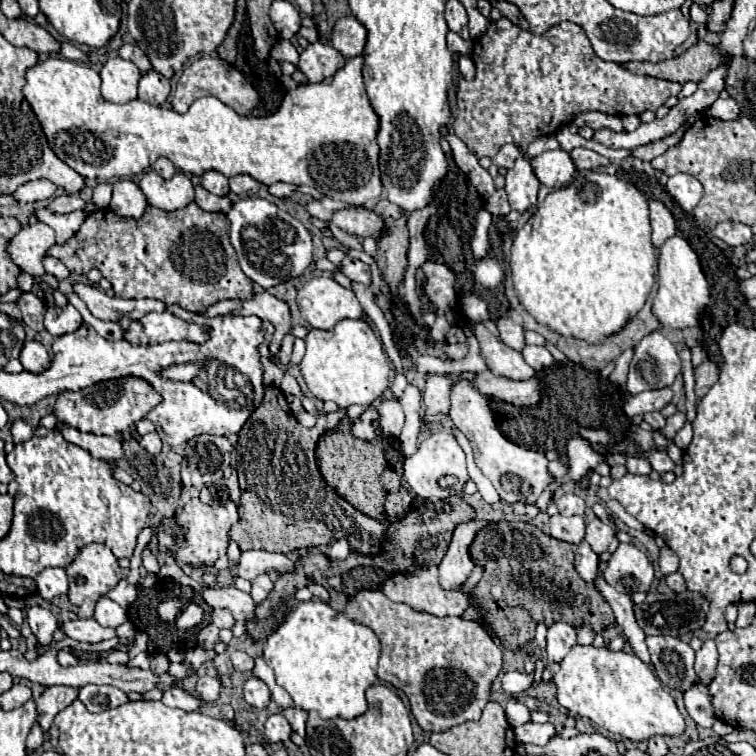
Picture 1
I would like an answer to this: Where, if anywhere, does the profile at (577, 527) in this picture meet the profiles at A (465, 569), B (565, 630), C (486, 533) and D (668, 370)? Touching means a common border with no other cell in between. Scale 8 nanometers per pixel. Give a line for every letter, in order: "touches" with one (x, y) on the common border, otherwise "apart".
A: apart
B: apart
C: touches (562, 540)
D: apart

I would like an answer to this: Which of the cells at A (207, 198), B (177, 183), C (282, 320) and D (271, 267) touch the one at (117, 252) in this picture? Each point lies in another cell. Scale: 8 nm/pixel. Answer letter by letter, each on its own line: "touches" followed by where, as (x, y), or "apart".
A: touches (206, 210)
B: touches (156, 207)
C: touches (229, 300)
D: touches (235, 251)

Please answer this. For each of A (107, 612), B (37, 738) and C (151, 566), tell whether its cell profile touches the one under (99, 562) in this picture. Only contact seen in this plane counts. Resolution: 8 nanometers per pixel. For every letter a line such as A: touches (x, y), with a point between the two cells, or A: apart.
A: touches (95, 605)
B: apart
C: apart

